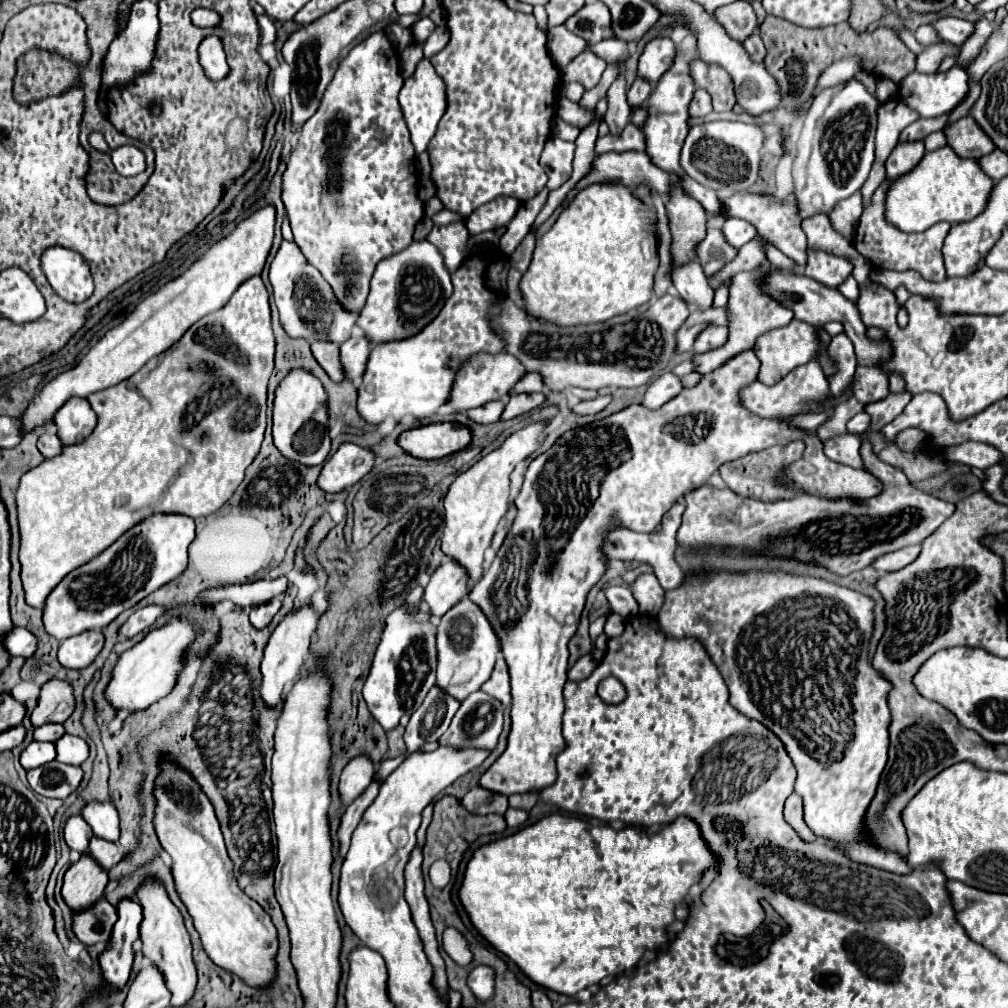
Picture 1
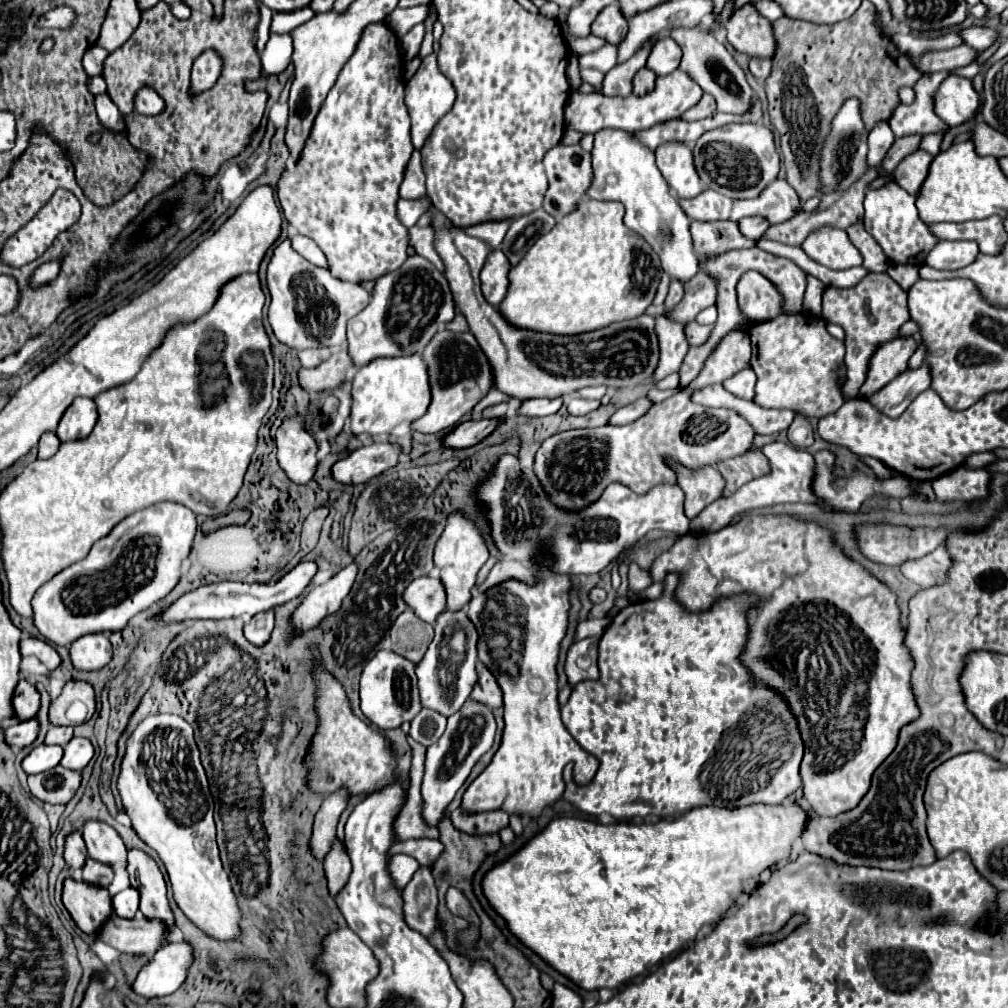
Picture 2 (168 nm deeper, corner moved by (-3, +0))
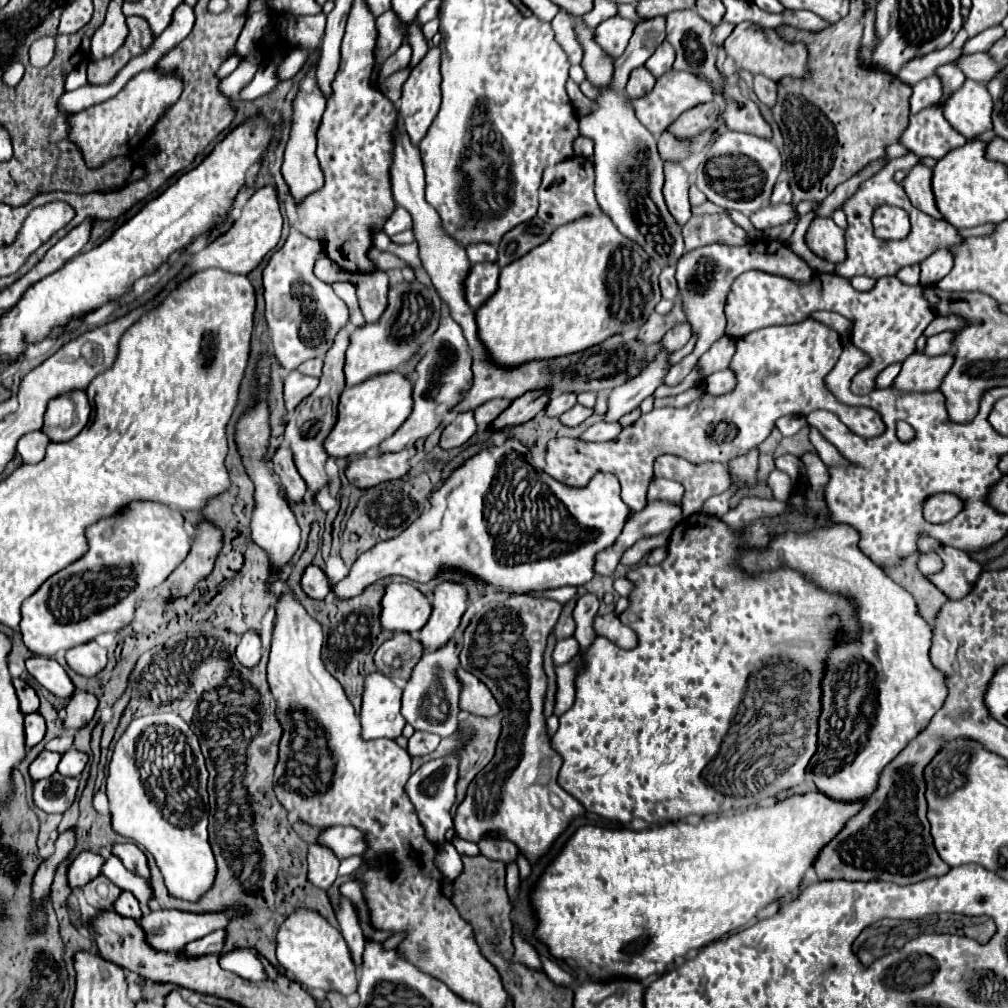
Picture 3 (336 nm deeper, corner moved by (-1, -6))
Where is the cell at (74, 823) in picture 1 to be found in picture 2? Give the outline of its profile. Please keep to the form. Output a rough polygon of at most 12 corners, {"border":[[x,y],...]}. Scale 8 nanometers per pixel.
{"border":[[78,832],[66,838],[64,860],[70,870],[86,862],[86,846]]}

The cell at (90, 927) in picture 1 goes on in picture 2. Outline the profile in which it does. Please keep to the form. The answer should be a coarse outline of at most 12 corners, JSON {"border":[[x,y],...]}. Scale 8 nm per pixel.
{"border":[[110,916],[98,940],[126,954],[154,954],[162,920]]}

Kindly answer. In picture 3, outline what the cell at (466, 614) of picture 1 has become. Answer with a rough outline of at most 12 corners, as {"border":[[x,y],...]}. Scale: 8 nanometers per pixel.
{"border":[[458,644],[428,650],[402,716],[442,738],[458,730]]}

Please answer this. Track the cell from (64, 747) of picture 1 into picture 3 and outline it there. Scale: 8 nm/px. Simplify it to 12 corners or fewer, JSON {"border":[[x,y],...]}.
{"border":[[70,748],[58,764],[58,772],[78,778],[88,754]]}

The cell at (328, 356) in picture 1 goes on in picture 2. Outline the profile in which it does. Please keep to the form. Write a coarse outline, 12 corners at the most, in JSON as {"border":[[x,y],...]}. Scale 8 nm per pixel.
{"border":[[330,348],[298,352],[304,368],[316,368],[330,358]]}

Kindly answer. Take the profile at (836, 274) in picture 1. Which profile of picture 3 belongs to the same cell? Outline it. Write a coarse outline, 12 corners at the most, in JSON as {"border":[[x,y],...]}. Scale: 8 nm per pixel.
{"border":[[814,218],[806,244],[832,264],[846,256],[844,230],[832,218]]}

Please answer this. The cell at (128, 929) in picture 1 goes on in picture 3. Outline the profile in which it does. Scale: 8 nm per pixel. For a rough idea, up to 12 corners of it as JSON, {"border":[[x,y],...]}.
{"border":[[122,892],[114,910],[120,916],[142,916],[140,904],[132,892]]}

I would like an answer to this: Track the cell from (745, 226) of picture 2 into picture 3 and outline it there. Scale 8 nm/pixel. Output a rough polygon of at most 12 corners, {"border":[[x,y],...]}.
{"border":[[790,204],[764,206],[750,216],[756,230],[794,218]]}

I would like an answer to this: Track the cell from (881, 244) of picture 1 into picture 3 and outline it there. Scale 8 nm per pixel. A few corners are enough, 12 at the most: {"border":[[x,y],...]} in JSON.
{"border":[[880,206],[872,216],[874,234],[900,240],[910,234],[902,208]]}

